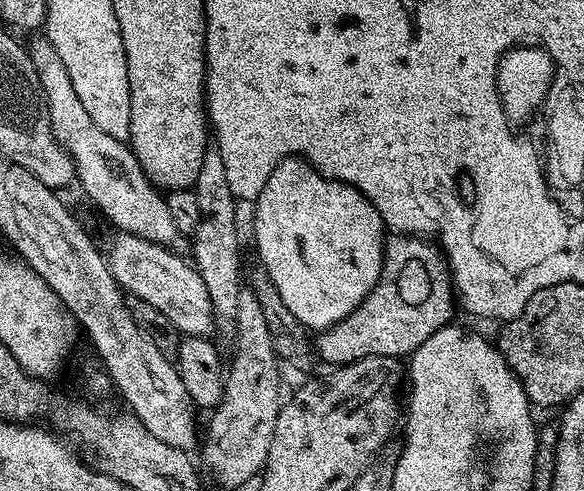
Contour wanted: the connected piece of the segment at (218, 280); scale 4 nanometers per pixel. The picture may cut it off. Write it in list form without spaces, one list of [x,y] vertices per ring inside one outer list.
[[[215,145],[208,146],[203,157],[203,166],[199,169],[199,179],[193,188],[195,203],[200,213],[199,221],[193,237],[193,257],[191,256],[194,268],[207,286],[207,293],[211,296],[214,316],[225,319],[229,323],[233,320],[235,306],[238,303],[238,291],[241,288],[239,275],[241,273],[241,255],[239,253],[239,235],[237,233],[237,200],[227,183],[227,171],[223,164],[223,157]]]

